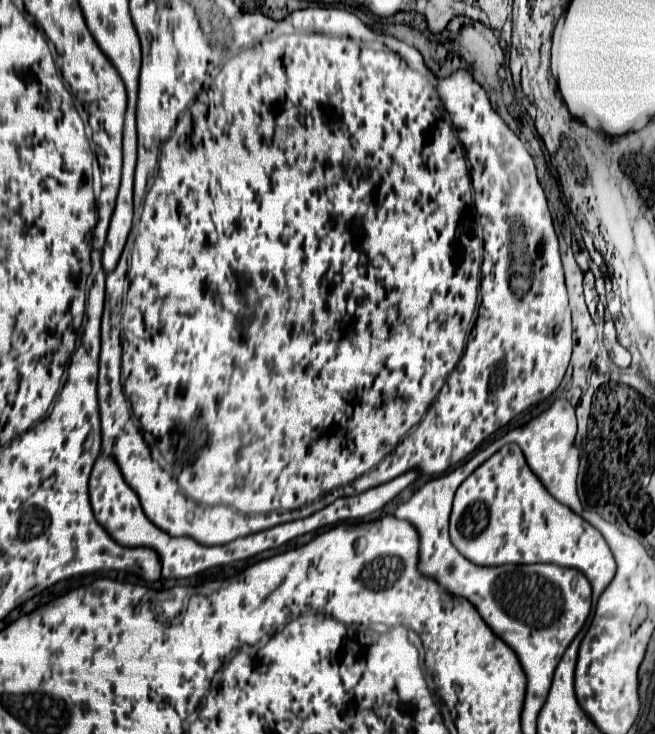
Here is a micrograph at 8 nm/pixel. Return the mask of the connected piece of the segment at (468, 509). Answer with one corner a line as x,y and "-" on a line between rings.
506,444
480,464
458,488
454,498
454,510
450,516
452,544
470,562
478,566
502,566
502,564
536,564
550,562
558,566
572,566
580,570
592,584
592,598
598,600
616,574
616,562
604,536
568,506
560,504
538,480
538,476
526,464
526,458
518,444

